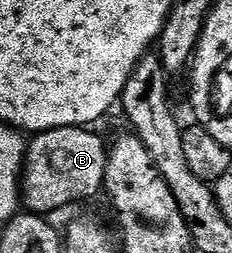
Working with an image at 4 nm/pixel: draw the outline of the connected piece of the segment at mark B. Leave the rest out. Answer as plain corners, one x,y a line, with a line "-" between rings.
62,127
61,129
49,129
48,131
40,131
34,136
35,140
30,140
23,164
23,174
21,176
21,203
30,214
42,215
44,217
51,217
54,211
63,211
70,203
83,203
86,199
91,199
95,194
104,190
103,182
105,181
105,169
107,168
107,152
109,150
108,144
103,144
103,139
99,135
94,135
94,130
85,127

